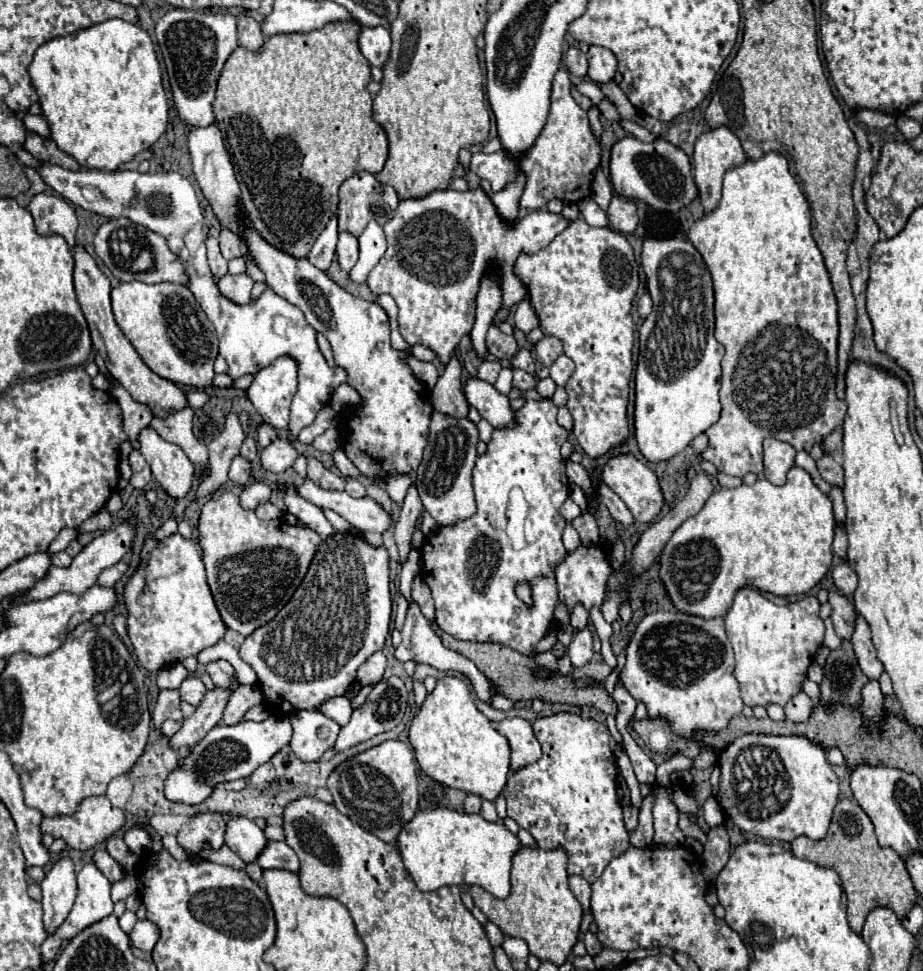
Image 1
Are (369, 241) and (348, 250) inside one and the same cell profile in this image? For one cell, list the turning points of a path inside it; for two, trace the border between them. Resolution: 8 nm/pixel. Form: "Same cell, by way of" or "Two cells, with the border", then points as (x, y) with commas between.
Two cells, with the border (349, 272), (352, 270), (352, 267), (356, 265), (359, 259), (358, 238)

